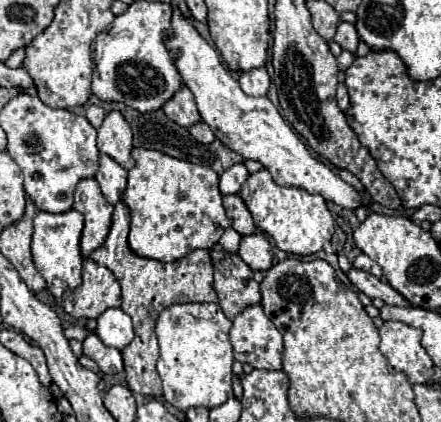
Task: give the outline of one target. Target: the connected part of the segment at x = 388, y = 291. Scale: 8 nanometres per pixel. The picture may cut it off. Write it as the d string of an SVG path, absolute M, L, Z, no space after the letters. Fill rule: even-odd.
M350 268L348 278L350 278L350 282L352 282L360 292L364 292L364 294L370 296L370 298L380 298L380 300L384 300L384 302L390 304L390 306L410 306L408 300L406 300L402 294L398 294L390 284L378 280L378 278L372 276L372 274L366 274L364 270Z

